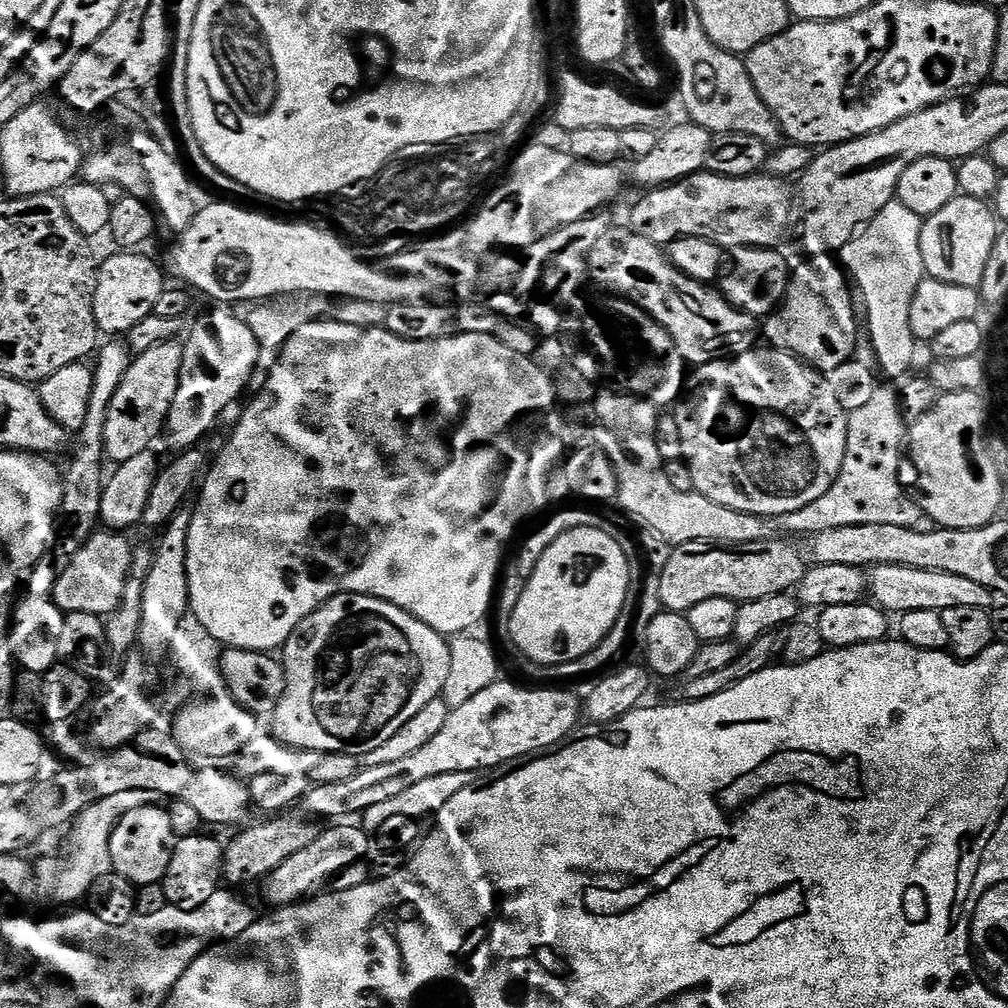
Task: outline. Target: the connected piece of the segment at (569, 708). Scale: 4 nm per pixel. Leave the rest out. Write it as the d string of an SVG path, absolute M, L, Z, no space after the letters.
M504 678L497 679L495 684L486 686L486 690L478 690L474 698L455 705L449 711L442 730L438 730L435 738L430 738L422 750L414 750L414 754L406 754L406 758L398 758L394 762L386 762L382 766L361 767L354 778L345 778L342 782L326 782L309 787L302 801L303 811L313 818L324 822L336 822L348 818L351 812L363 814L370 806L379 806L389 798L402 794L402 790L410 790L414 782L424 782L426 778L436 778L442 774L459 772L476 772L479 768L496 770L501 766L513 763L519 756L539 754L549 748L557 747L569 739L577 731L576 723L582 720L582 700L572 692L563 692L560 686L540 686L544 688L519 688Z

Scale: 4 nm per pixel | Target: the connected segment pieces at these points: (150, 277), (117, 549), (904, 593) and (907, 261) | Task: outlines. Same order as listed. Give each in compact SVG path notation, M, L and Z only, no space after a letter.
M120 250L115 253L108 261L99 265L96 273L96 289L94 290L94 318L96 326L104 334L127 334L131 328L138 326L142 318L153 315L155 303L166 289L164 276L166 272L163 267L160 268L148 256L139 256L141 253L136 250Z
M97 530L78 550L78 554L74 554L70 566L66 566L51 594L61 612L107 618L116 611L122 602L122 590L126 590L126 578L134 559L134 544L124 536L127 535L116 530Z
M879 564L867 573L866 588L870 596L872 592L871 599L889 614L903 614L910 610L934 610L941 613L950 610L950 606L978 606L991 609L994 604L994 593L991 588L982 586L970 578L962 578L962 574L946 574L938 570Z
M894 198L838 253L839 263L858 297L862 328L868 331L871 359L881 377L903 378L913 371L912 359L918 341L910 330L910 302L914 302L914 290L926 279L920 245L921 223L922 217Z

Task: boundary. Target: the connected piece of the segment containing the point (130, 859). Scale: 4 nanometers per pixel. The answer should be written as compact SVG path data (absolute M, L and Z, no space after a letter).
M150 803L138 810L130 810L130 814L117 820L110 834L111 871L137 886L163 881L166 870L170 870L172 846L178 839L174 834L174 826L170 826L167 807L156 807L155 803Z

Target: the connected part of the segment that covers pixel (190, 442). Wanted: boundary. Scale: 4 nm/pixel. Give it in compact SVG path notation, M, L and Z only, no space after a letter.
M216 306L197 324L193 323L183 341L182 370L178 378L178 390L170 406L166 425L166 440L173 453L187 452L201 442L200 439L220 424L220 416L230 406L230 402L243 397L244 387L256 372L262 349L254 334L250 334L247 319L235 316L235 311L224 306Z

